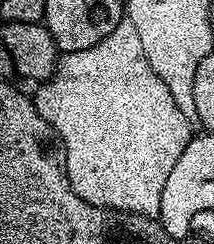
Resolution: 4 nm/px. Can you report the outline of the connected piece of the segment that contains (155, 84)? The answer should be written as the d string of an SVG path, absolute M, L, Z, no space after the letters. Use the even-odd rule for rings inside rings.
M124 17L104 41L88 49L65 52L53 75L37 87L38 92L32 95L33 105L62 140L66 150L66 176L72 189L100 209L135 214L147 221L162 223L164 189L168 189L180 157L190 148L192 124L180 113L176 101L172 101L168 85L164 85L152 65L148 65L136 25Z

